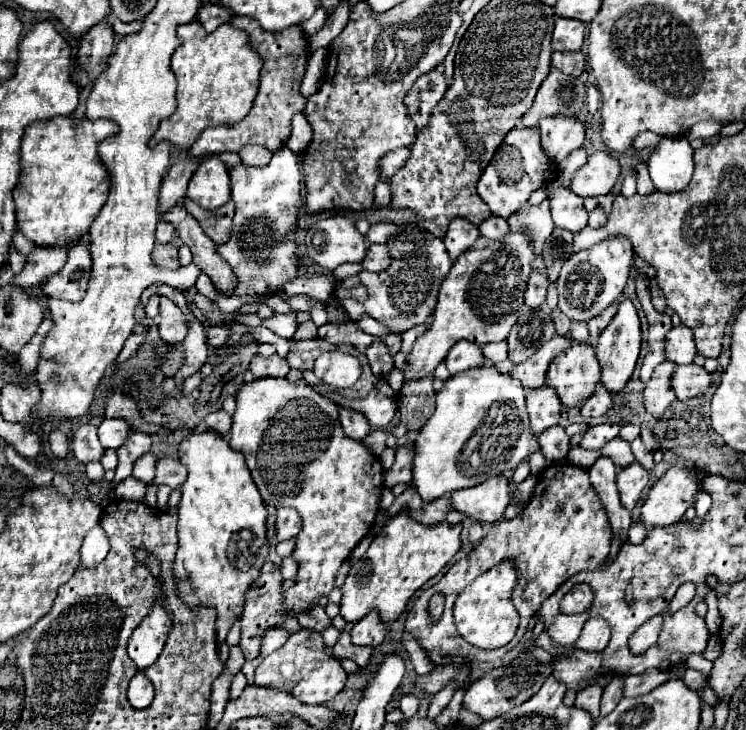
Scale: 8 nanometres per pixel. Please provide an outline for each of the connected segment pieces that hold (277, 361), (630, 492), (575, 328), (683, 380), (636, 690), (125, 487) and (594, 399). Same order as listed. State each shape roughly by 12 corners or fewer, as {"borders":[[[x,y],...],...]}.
{"borders":[[[279,354],[253,356],[253,378],[285,378],[289,364]],[[639,462],[617,474],[621,504],[637,506],[647,486],[649,472]],[[573,322],[571,338],[589,344],[589,330],[585,322]],[[687,364],[673,372],[677,400],[705,394],[713,374]],[[665,670],[627,676],[623,694],[641,696],[669,680]],[[129,476],[117,484],[115,496],[141,500],[147,484]],[[597,388],[581,414],[603,416],[613,406],[613,394]]]}

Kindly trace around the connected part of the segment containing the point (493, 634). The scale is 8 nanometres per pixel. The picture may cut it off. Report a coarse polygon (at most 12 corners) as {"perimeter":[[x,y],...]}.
{"perimeter":[[497,564],[455,600],[461,636],[499,648],[517,632],[517,568]]}

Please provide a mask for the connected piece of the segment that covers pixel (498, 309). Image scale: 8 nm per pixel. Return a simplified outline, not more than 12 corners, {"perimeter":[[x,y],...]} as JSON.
{"perimeter":[[479,236],[441,282],[405,380],[433,374],[459,340],[505,340],[535,250]]}

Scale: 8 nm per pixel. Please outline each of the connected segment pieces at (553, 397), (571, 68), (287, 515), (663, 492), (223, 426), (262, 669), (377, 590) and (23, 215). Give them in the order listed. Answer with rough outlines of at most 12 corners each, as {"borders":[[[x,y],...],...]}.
{"borders":[[[547,384],[527,390],[535,434],[561,416],[557,392]],[[553,52],[551,66],[569,76],[585,70],[583,52]],[[277,508],[277,540],[299,534],[301,518],[293,508]],[[689,466],[669,468],[649,490],[645,528],[679,522],[701,482]],[[215,410],[205,416],[209,430],[227,436],[231,416],[225,410]],[[289,632],[255,670],[255,684],[325,704],[347,672],[323,634]],[[391,516],[341,588],[341,614],[397,620],[461,548],[461,524]],[[109,120],[23,134],[19,232],[67,248],[107,200]]]}

